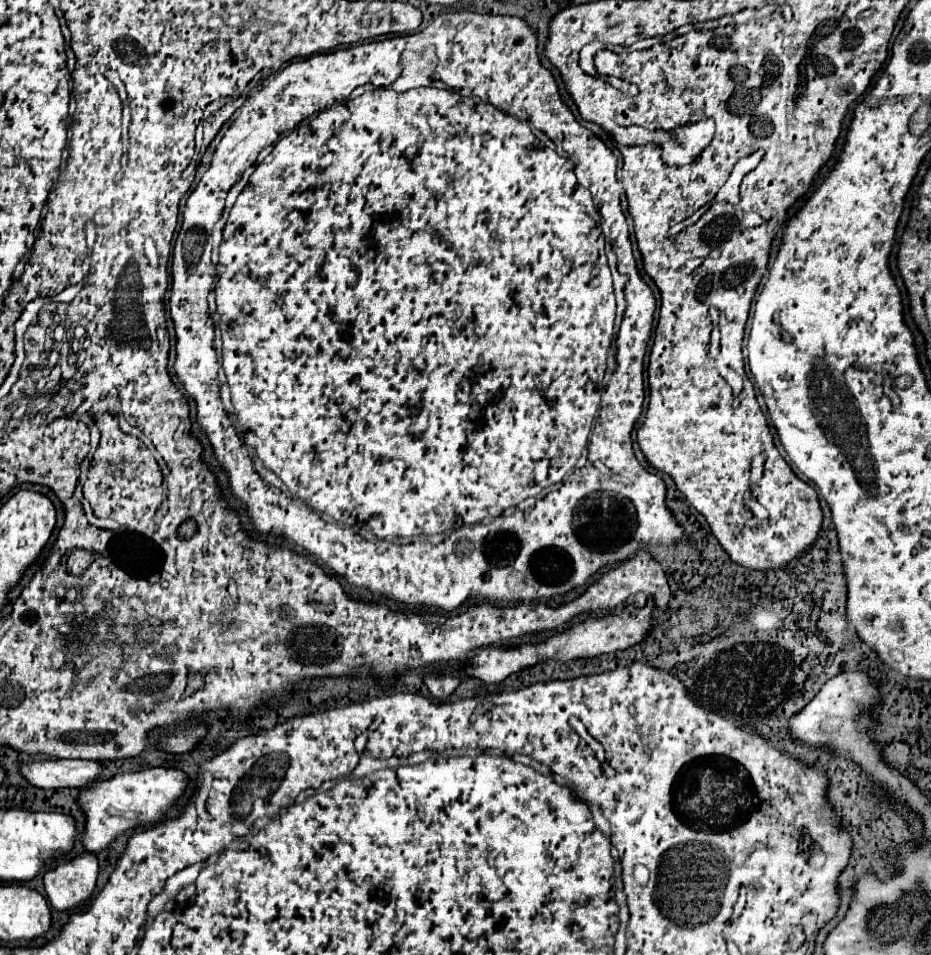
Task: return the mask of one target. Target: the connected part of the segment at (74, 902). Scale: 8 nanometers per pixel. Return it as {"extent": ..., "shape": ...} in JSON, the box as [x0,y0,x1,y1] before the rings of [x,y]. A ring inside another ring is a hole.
{"extent":[43,852,99,912],"shape":[[[93,852],[75,856],[73,862],[49,870],[43,876],[43,882],[51,906],[61,912],[83,906],[95,890],[97,872],[99,866],[97,866],[97,856]]]}

